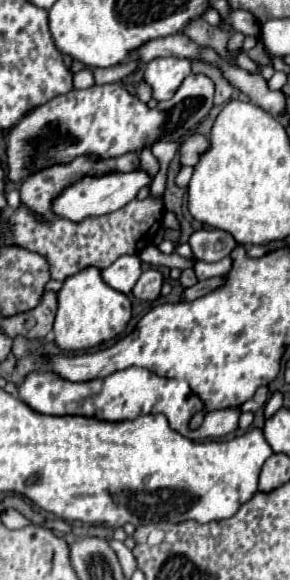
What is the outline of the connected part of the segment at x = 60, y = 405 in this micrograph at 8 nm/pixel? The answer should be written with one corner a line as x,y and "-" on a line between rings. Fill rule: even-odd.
127,367
123,371
115,371
103,379
91,379
83,383
63,381
53,373
29,373
25,381
19,385
19,399
29,405
33,411
43,415
81,415
93,417
99,421
131,421
139,415
157,415
163,413
173,431
181,433
191,441
201,441
209,437
225,437
237,429
239,409
219,409
205,413
203,425
197,431
187,429
193,413
203,411
203,401
193,393
187,381
165,379
143,367

